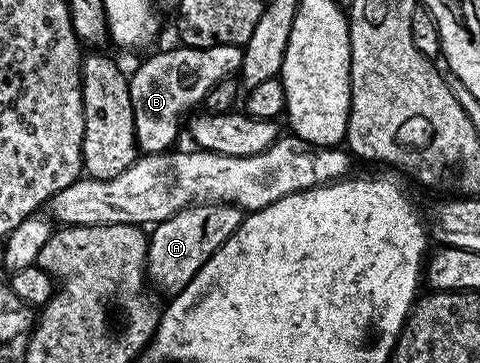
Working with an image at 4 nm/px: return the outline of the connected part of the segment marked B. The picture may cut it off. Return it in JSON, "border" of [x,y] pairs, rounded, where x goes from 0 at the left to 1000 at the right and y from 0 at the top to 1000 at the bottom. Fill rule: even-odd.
{"border":[[[498,124],[427,135],[365,132],[304,160],[267,212],[271,284],[279,295],[283,397],[294,424],[356,413],[365,402],[358,397],[367,375],[385,353],[388,325],[402,309],[398,300],[415,292],[458,223],[498,204],[508,160],[506,132]]]}

